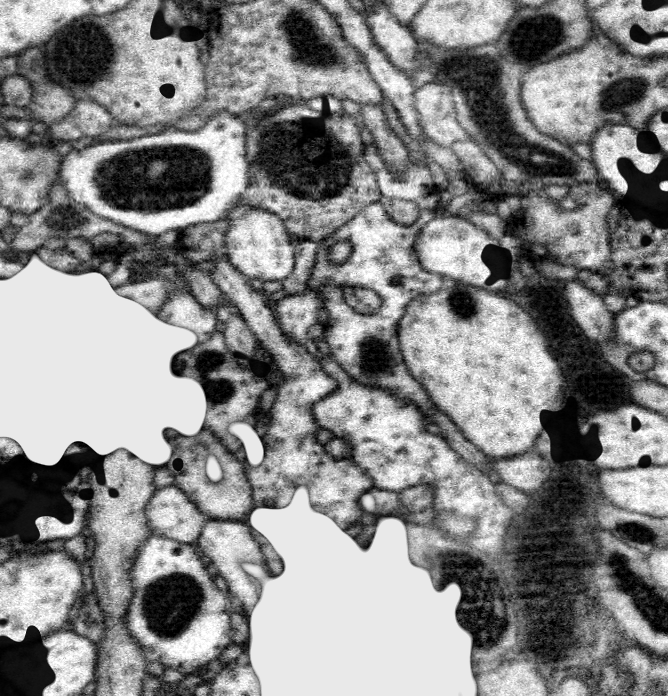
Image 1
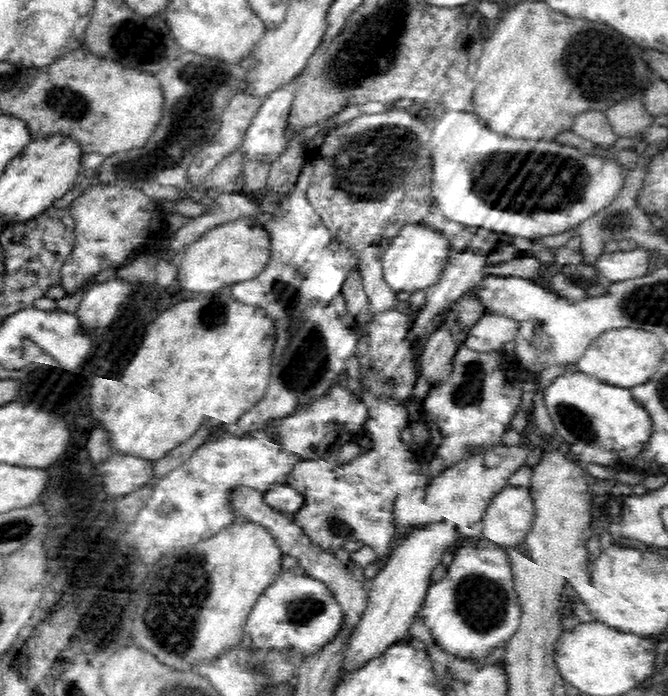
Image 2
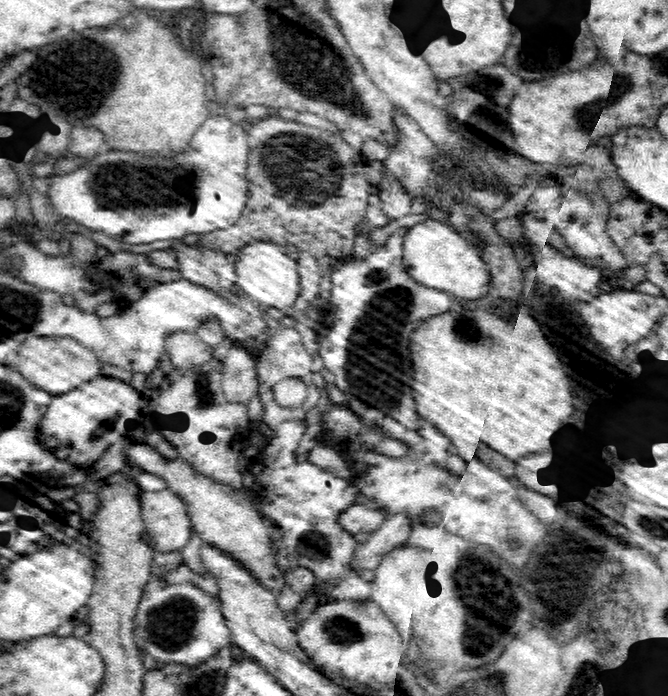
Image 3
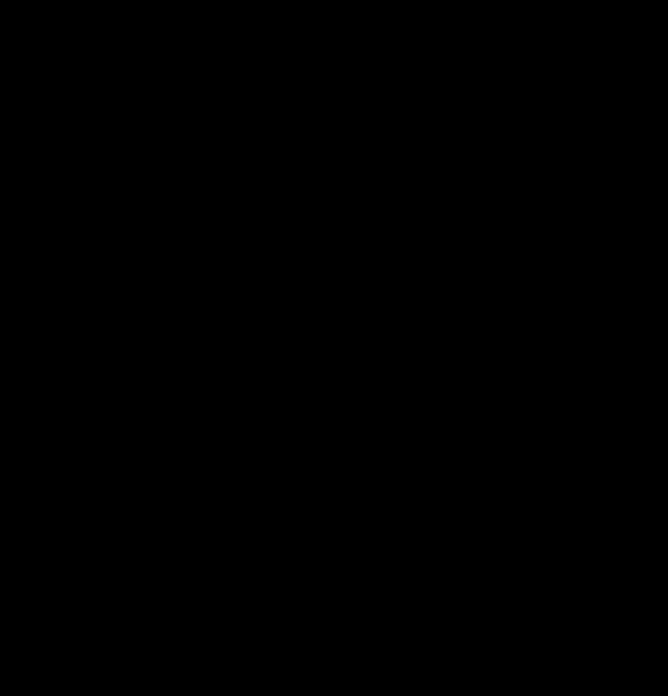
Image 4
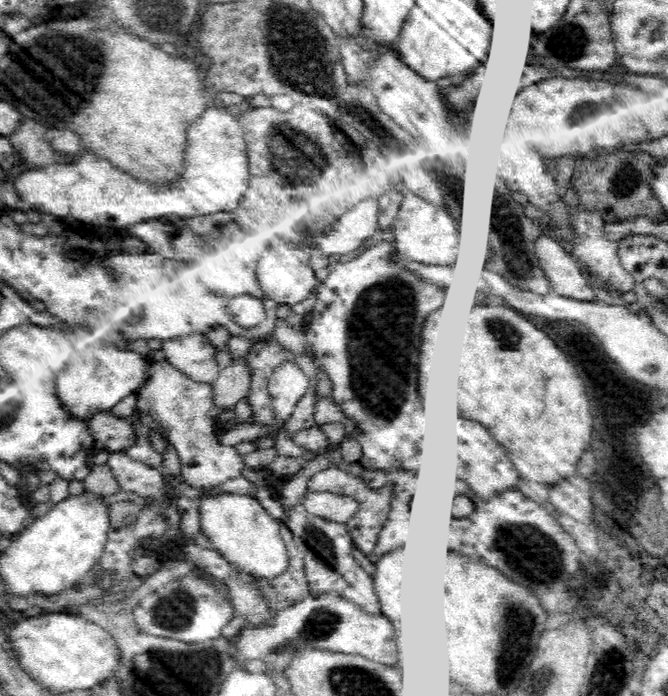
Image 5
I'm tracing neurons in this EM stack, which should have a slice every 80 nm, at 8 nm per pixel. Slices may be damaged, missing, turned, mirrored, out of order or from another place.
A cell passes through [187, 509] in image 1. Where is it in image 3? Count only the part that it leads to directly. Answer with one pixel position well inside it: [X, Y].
[169, 527]

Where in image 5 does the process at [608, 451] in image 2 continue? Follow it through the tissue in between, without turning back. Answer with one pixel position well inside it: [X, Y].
[92, 386]

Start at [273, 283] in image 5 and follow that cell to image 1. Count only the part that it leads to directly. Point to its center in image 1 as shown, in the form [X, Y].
[256, 243]

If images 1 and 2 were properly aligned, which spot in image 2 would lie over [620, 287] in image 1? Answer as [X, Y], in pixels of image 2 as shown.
[60, 291]

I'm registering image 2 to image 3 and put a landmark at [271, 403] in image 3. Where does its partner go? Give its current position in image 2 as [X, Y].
[406, 394]

